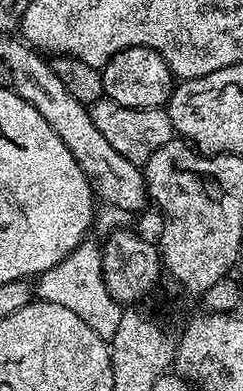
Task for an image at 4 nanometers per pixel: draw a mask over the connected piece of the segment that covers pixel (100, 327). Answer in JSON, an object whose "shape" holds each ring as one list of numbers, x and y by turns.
{"shape":[[92,240,82,241,67,258,62,259,51,270,43,272,37,279,34,292,37,299,67,307,105,340,116,332,124,311,119,302,108,294,103,280,101,247,92,243]]}

